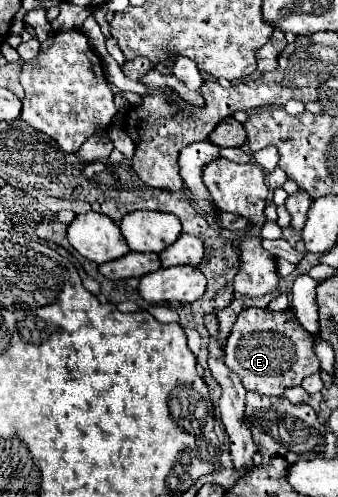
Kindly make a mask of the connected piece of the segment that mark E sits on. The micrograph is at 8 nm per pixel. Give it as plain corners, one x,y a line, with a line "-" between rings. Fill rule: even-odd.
244,309
226,339
226,365
238,373
246,391
260,395
282,395
284,389
296,387
304,377
318,373
320,365
312,351
312,337
298,323
290,321
286,311
272,313
268,309

